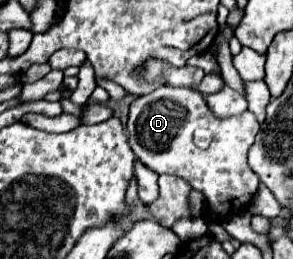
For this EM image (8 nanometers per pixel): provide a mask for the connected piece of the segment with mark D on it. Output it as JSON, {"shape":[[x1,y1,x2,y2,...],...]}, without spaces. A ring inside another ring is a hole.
{"shape":[[156,88,146,96,138,96,130,104,128,118,128,144,144,166,154,170,156,174,172,174,186,180,194,190,200,190,206,196,208,218,224,220,228,214,242,212,248,208,252,196,258,190,258,178,250,172,248,166,248,150,254,144,254,138,260,130,252,112,242,112,236,118,216,118,204,102,204,96,192,88]]}

